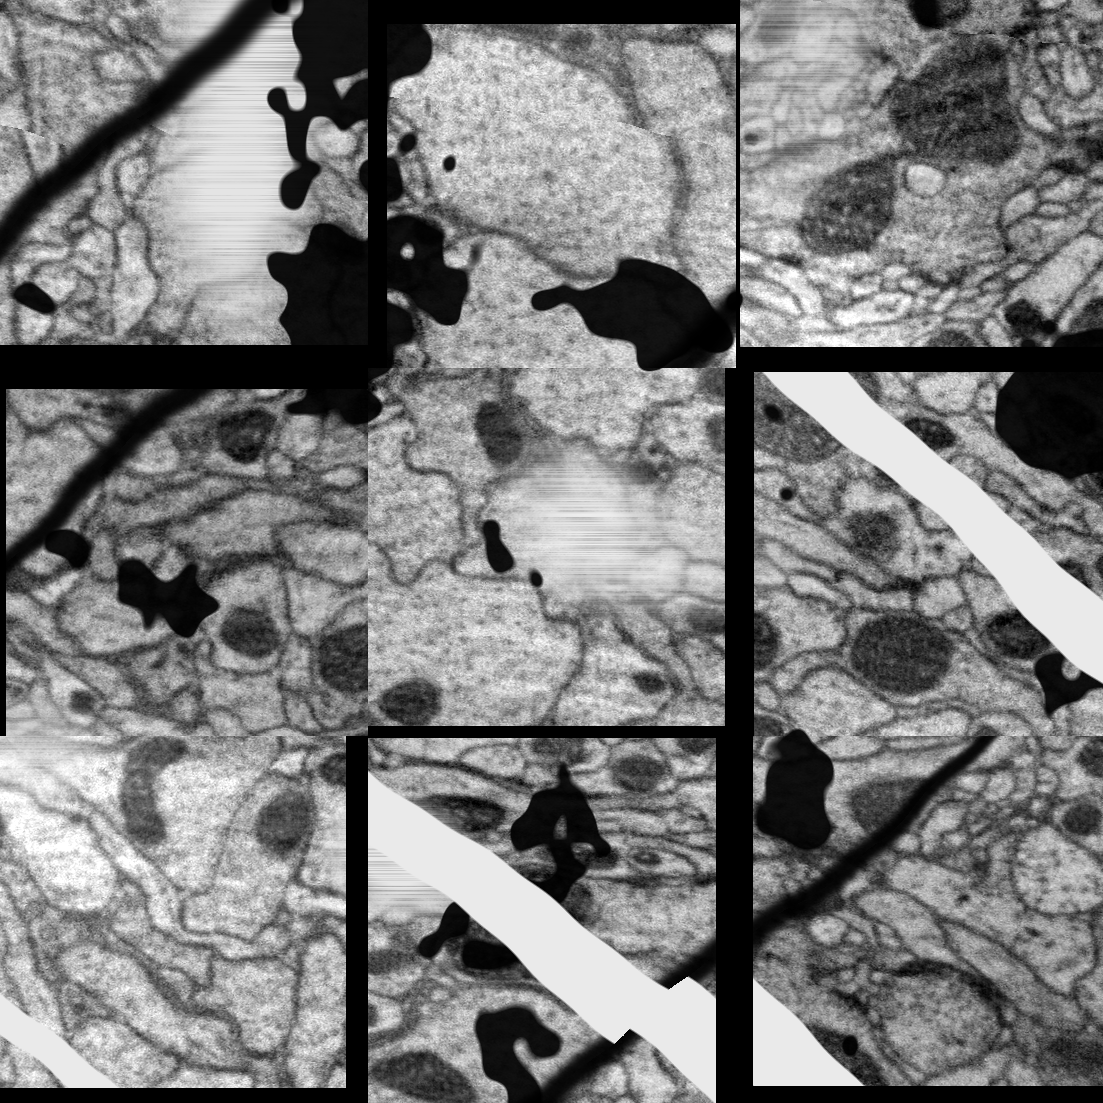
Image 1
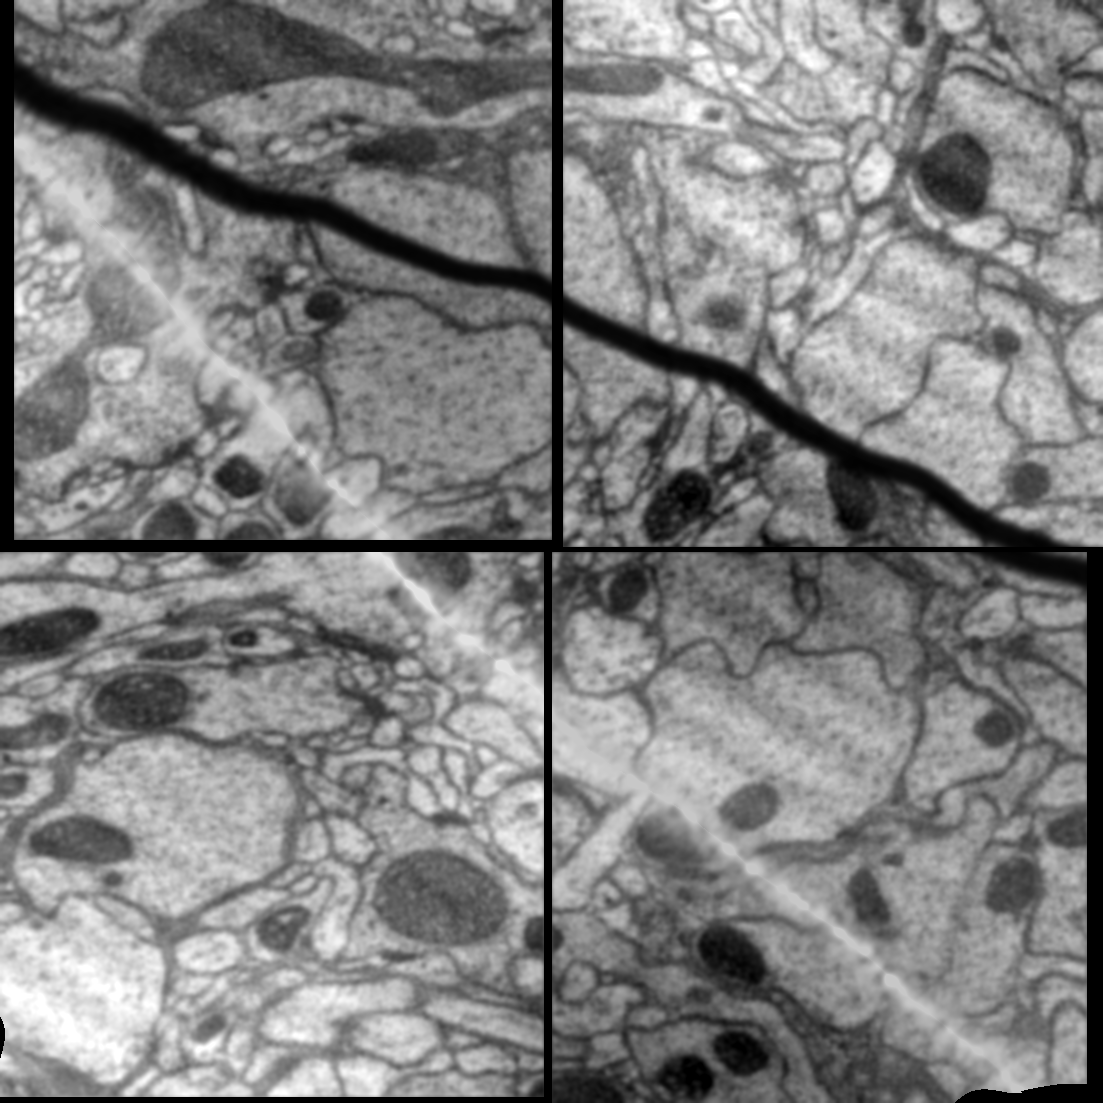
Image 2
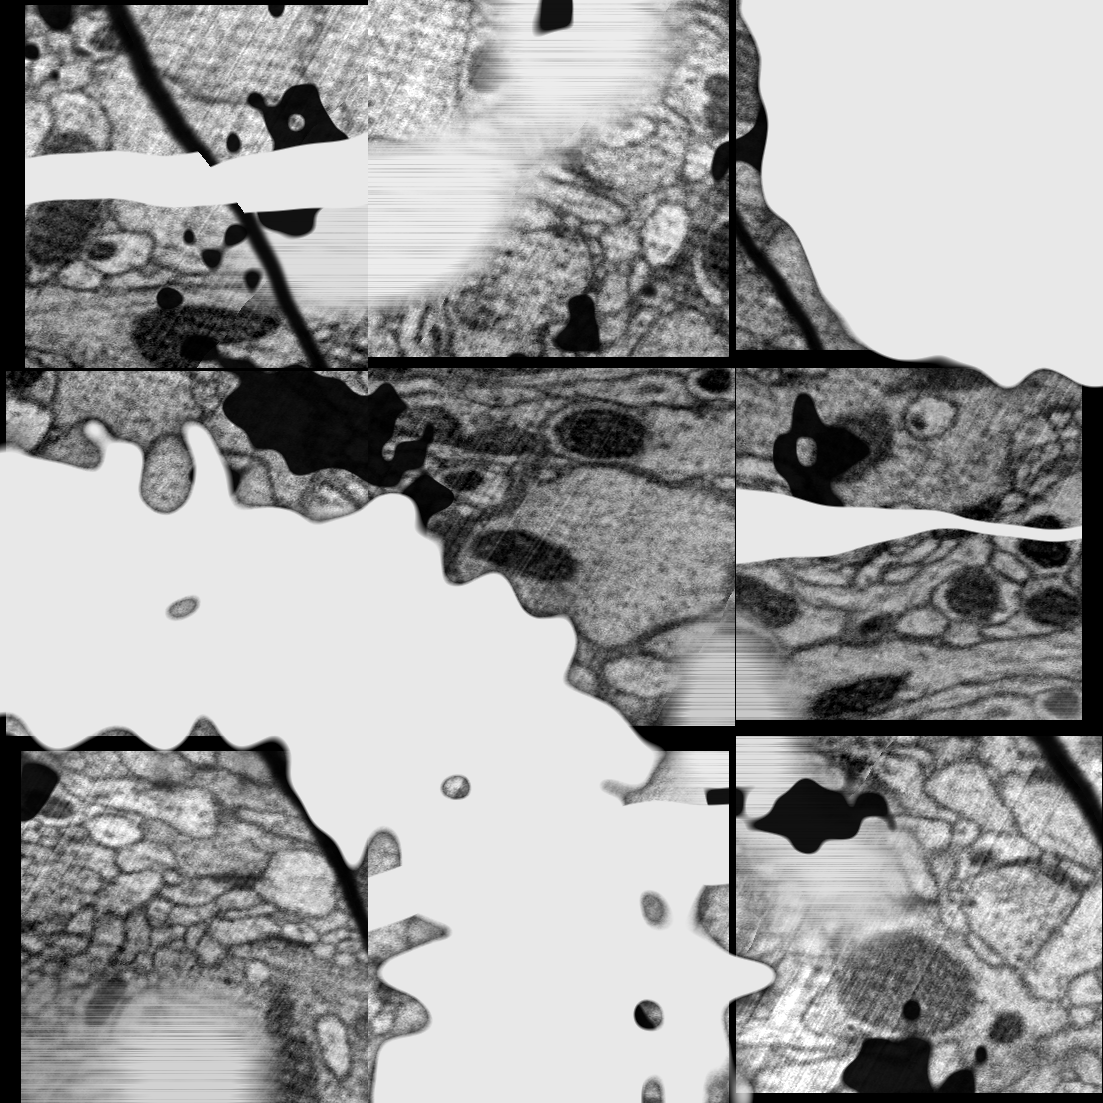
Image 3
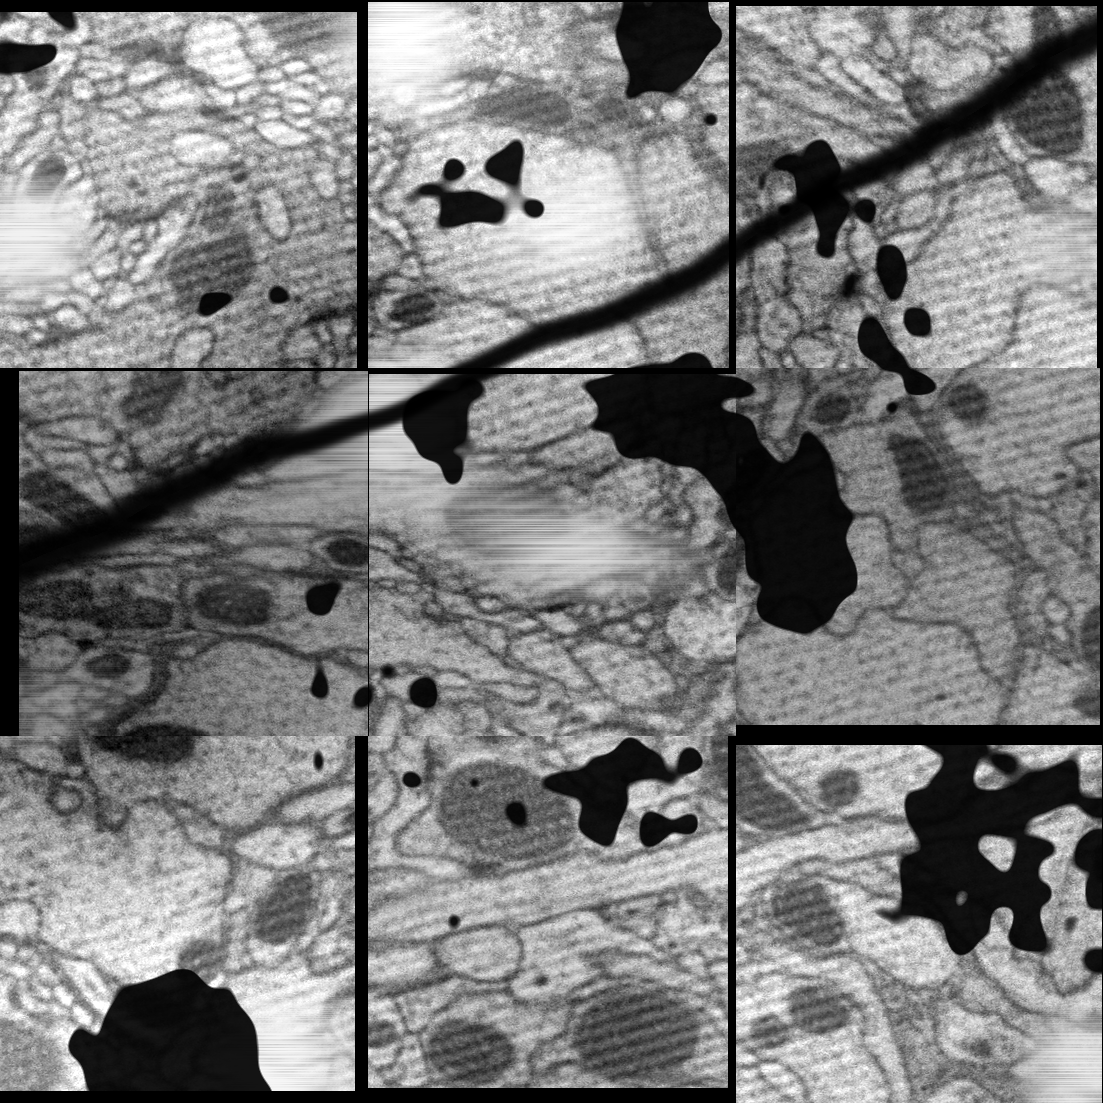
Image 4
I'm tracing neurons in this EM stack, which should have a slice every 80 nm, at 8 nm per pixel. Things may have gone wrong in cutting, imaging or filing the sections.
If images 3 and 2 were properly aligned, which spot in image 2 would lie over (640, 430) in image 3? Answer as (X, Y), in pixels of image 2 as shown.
(181, 692)

